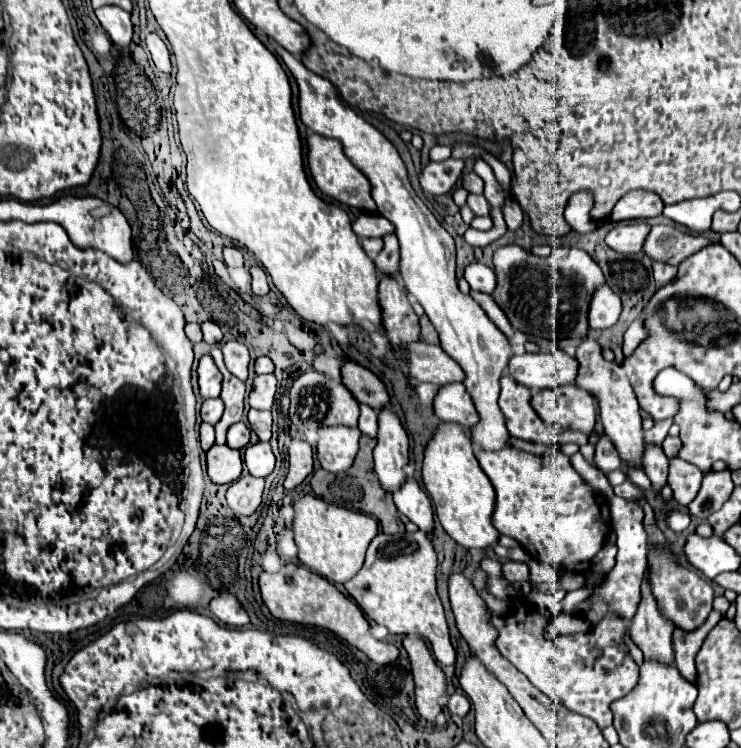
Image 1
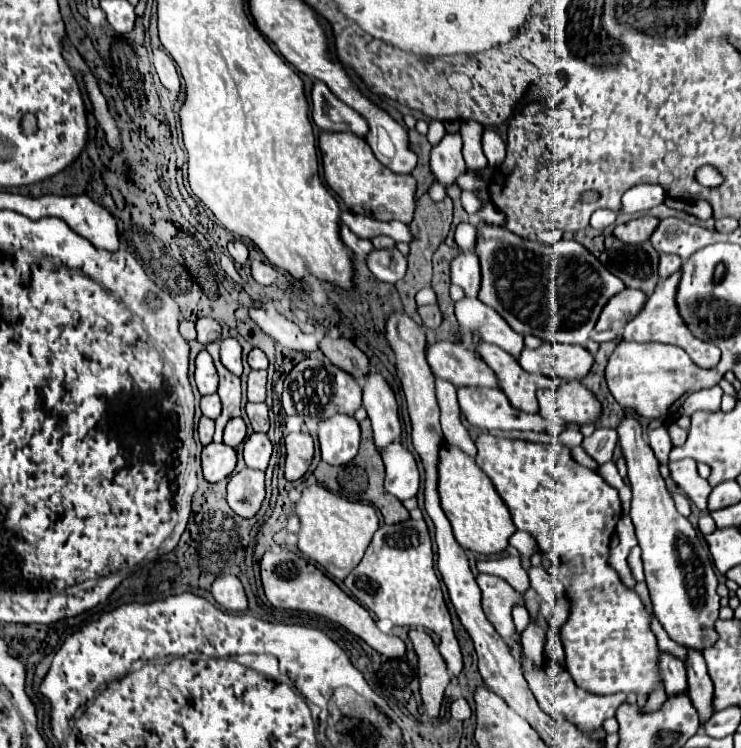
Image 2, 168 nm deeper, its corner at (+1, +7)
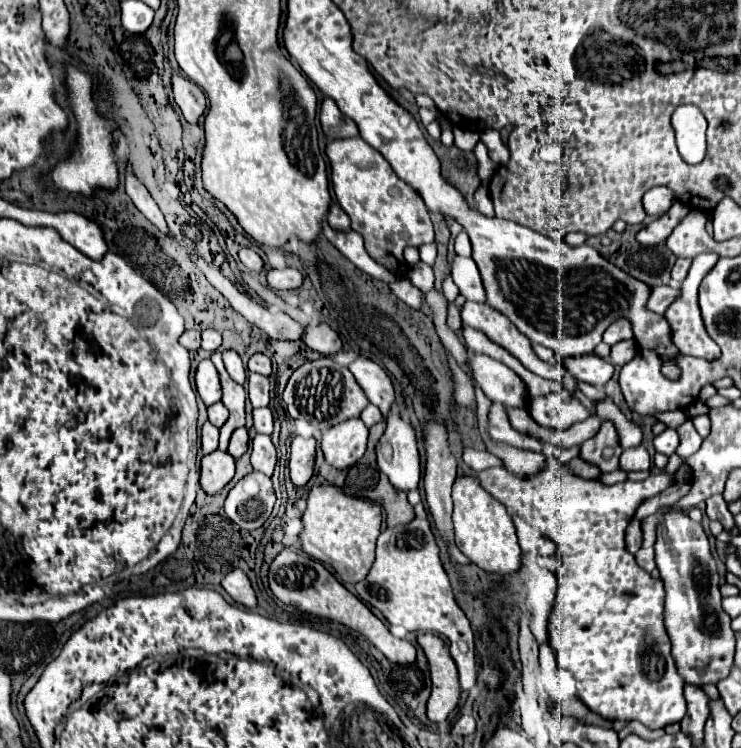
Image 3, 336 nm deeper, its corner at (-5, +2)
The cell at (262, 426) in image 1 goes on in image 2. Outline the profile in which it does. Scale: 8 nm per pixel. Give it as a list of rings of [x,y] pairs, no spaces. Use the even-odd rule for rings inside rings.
[[[248,403],[246,413],[254,431],[268,433],[268,407],[266,403]]]

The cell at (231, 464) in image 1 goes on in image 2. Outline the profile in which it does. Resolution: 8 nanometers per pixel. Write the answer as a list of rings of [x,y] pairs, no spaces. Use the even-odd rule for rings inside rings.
[[[210,443],[202,451],[202,473],[208,483],[226,479],[236,467],[236,451],[224,443]]]

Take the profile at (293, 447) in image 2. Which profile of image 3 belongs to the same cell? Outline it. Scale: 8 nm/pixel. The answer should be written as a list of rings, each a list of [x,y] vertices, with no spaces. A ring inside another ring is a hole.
[[[296,436],[290,444],[288,468],[294,486],[304,486],[314,474],[314,460],[316,460],[316,440]]]

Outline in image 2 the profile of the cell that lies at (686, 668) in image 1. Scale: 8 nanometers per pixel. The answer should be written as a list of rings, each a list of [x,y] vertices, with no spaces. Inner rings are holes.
[[[688,651],[686,671],[688,671],[688,685],[690,685],[688,697],[700,715],[700,725],[704,725],[714,715],[714,705],[712,705],[714,685],[706,673],[706,663],[702,653]]]

